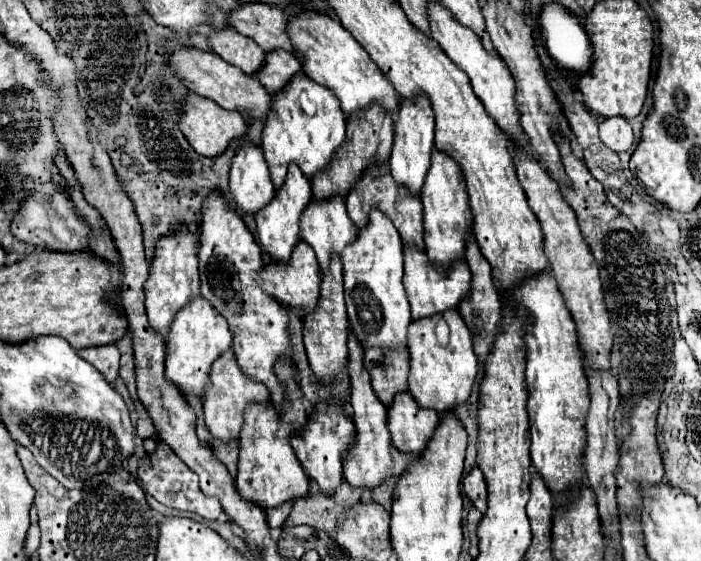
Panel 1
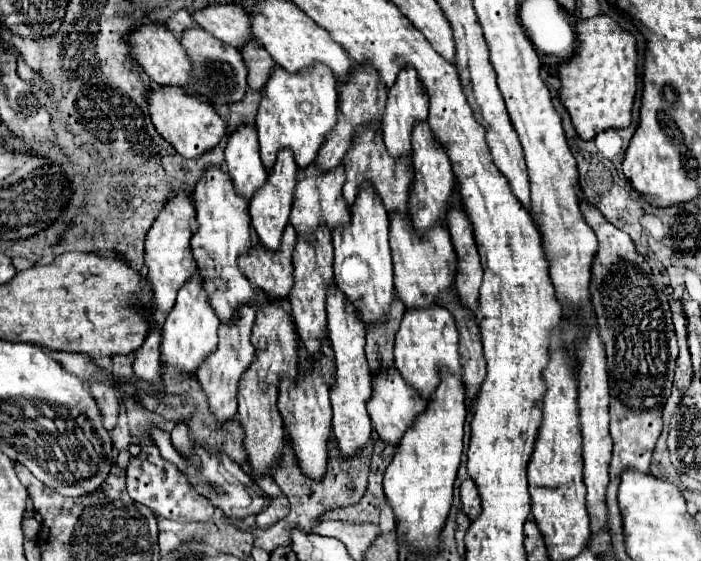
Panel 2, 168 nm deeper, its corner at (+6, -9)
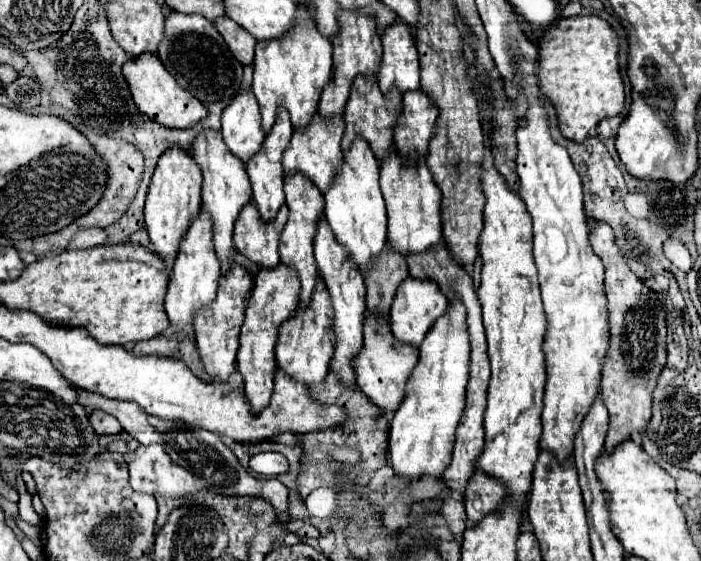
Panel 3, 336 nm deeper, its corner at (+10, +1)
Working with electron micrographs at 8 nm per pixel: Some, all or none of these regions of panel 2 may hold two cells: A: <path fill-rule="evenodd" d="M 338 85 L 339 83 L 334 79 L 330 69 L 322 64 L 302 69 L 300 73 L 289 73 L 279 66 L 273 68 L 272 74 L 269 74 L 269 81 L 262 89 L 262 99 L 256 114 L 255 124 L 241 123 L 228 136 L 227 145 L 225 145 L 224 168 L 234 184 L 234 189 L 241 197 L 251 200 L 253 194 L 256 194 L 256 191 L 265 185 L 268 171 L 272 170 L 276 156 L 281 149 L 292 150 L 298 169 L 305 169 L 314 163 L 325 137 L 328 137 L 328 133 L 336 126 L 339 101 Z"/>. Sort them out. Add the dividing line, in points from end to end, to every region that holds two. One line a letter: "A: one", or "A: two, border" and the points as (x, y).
A: two, border (255, 124), (259, 157), (267, 171)

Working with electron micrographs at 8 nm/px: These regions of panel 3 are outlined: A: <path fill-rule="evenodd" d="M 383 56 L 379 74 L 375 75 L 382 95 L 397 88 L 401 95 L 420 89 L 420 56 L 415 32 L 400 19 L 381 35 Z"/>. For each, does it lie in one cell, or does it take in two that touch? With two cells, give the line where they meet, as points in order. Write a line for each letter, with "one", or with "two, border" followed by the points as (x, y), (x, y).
A: one

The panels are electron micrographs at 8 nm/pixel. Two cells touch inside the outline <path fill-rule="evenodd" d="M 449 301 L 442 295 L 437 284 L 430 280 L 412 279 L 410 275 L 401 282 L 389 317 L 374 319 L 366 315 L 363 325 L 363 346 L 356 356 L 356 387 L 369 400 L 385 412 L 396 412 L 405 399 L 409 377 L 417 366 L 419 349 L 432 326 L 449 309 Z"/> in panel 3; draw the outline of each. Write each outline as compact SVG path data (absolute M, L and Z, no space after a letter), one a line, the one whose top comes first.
M410 275L401 282L395 300L389 311L388 322L390 323L390 333L398 343L419 350L424 343L425 336L432 331L432 326L440 316L444 316L449 309L449 301L442 295L437 284L430 280L412 279Z
M366 315L363 325L363 346L360 355L356 356L356 387L369 400L385 412L396 412L405 399L409 377L417 366L419 350L398 343L390 333L388 319L374 319Z

